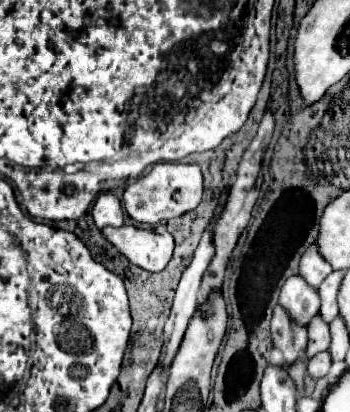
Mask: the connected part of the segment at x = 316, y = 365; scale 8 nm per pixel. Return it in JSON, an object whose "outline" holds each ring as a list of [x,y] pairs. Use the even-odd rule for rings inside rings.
{"outline":[[[326,350],[326,352],[320,352],[318,356],[312,356],[312,358],[308,360],[308,372],[310,372],[310,376],[314,376],[314,378],[322,378],[322,376],[328,374],[330,364],[332,364],[332,358],[330,358],[328,350]]]}

